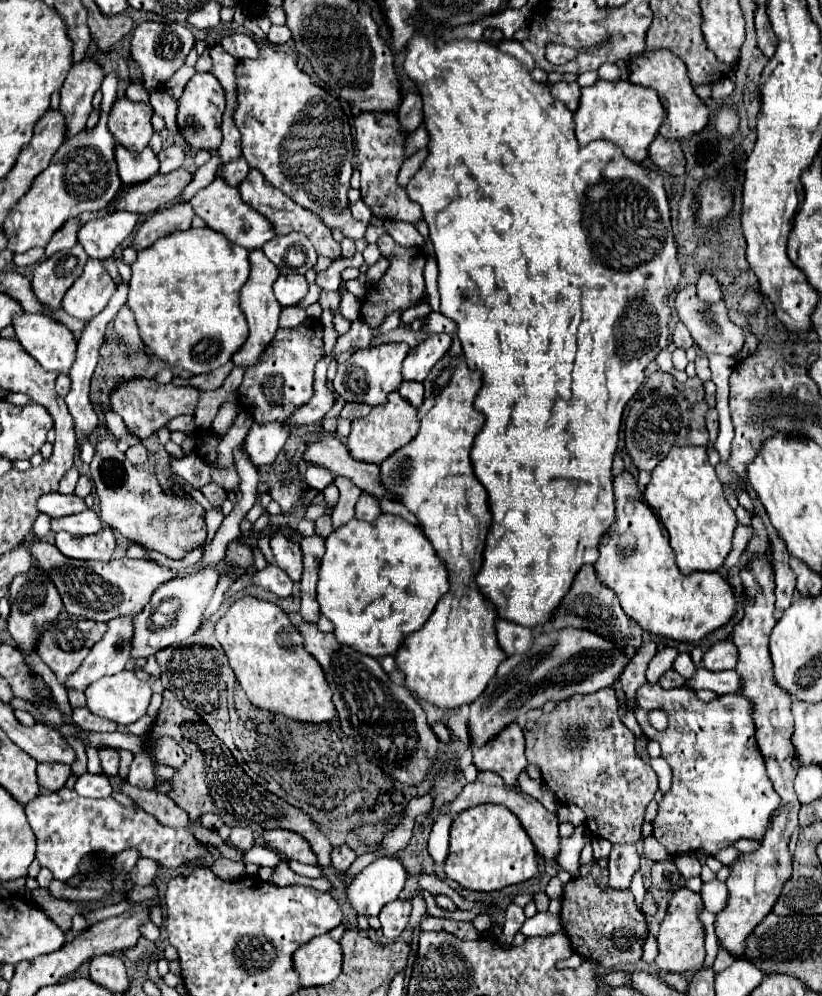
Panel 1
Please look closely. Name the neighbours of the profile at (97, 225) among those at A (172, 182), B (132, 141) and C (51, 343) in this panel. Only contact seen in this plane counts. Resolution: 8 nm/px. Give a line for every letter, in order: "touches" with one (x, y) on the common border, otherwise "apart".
A: touches (126, 211)
B: apart
C: apart

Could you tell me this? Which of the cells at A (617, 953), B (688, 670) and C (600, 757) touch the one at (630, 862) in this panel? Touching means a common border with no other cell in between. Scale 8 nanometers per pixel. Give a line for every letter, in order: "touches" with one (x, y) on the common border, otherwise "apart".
A: touches (617, 888)
B: apart
C: touches (624, 843)

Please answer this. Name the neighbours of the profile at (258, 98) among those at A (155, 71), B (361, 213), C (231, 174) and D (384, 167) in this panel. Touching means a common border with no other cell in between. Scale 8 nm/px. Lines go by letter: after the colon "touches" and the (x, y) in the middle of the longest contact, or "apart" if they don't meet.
A: apart
B: touches (354, 217)
C: touches (246, 161)
D: touches (353, 143)

